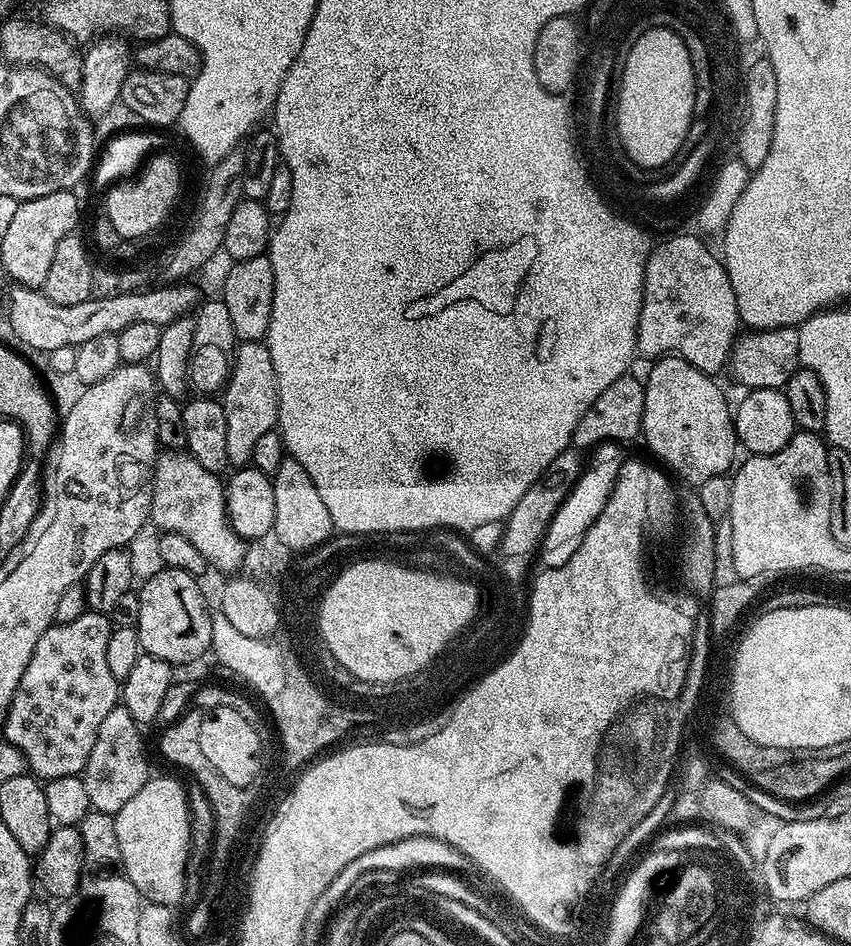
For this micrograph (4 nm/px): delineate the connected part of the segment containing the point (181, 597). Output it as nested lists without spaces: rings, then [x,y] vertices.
[[[161,567],[159,571],[138,588],[140,605],[135,629],[140,639],[140,647],[147,655],[162,658],[167,664],[174,665],[177,660],[192,661],[199,652],[204,652],[204,643],[212,637],[212,612],[208,608],[208,600],[200,589],[201,581],[186,574],[186,570]]]

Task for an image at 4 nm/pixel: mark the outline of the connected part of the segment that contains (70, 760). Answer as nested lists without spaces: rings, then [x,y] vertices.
[[[89,610],[82,614],[82,618],[74,618],[74,622],[53,622],[46,634],[38,638],[34,654],[30,654],[30,666],[26,666],[22,682],[18,682],[6,718],[2,721],[2,736],[25,756],[27,771],[41,781],[81,775],[90,758],[90,750],[94,750],[98,726],[102,726],[106,714],[121,703],[121,681],[110,674],[106,662],[106,642],[110,642],[113,627],[105,613]]]

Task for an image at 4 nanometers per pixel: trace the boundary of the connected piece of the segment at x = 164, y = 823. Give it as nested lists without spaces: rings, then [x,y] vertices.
[[[153,775],[142,786],[142,790],[138,790],[138,794],[134,794],[134,798],[130,798],[130,802],[126,802],[126,806],[115,813],[115,818],[123,875],[140,891],[147,903],[176,906],[186,889],[188,850],[192,842],[192,823],[188,821],[188,793],[185,785],[180,785],[172,776]]]

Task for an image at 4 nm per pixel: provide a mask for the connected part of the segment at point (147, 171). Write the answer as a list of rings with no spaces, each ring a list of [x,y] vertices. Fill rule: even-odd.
[[[162,154],[149,155],[139,171],[113,184],[103,193],[102,213],[110,218],[111,225],[119,228],[118,232],[128,236],[140,235],[152,228],[153,224],[159,223],[164,212],[168,211],[168,205],[176,195],[177,177],[182,168],[176,165],[174,157],[158,155]]]

